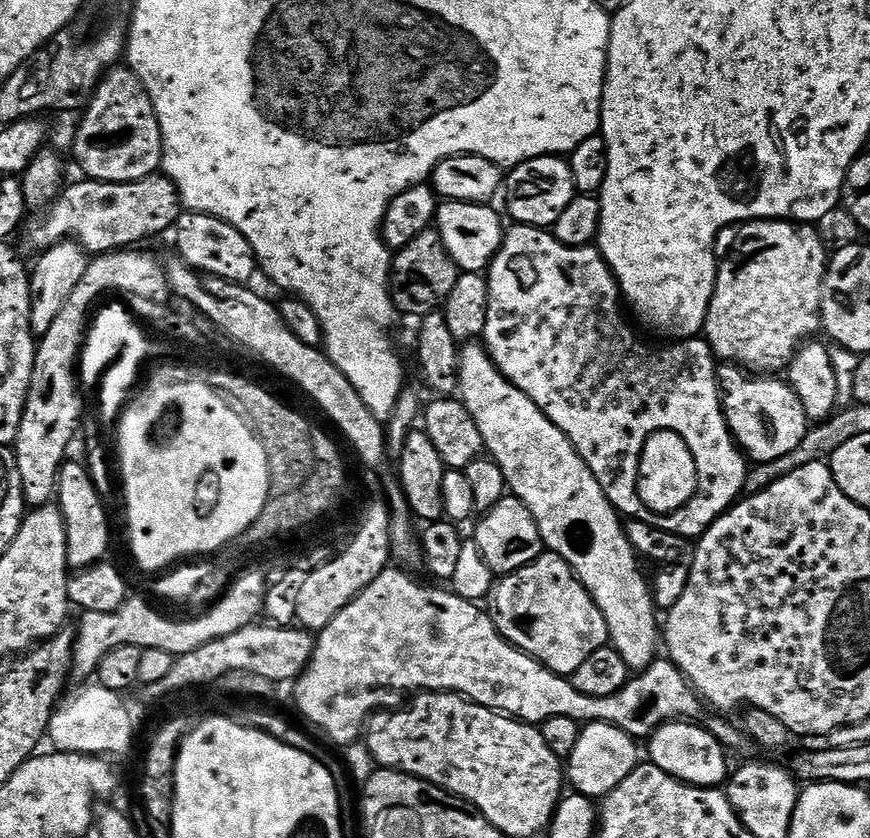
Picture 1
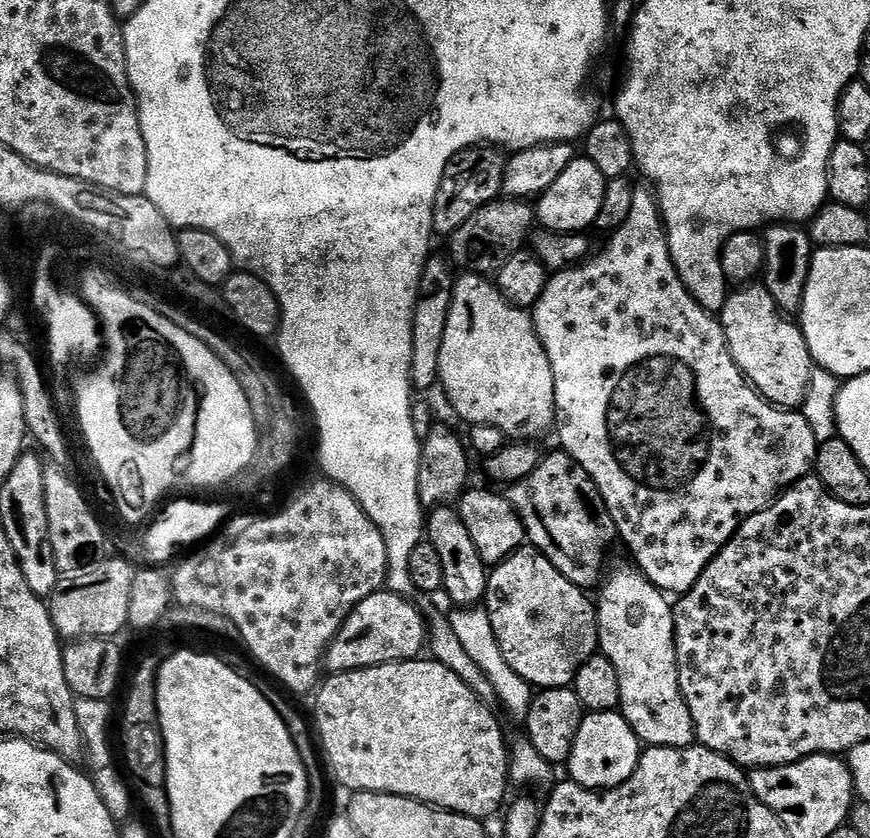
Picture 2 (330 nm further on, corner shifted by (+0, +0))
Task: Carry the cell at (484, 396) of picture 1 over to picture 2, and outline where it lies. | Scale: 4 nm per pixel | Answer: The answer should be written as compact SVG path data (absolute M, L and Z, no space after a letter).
M464 274L457 279L450 318L446 322L446 338L442 338L438 384L441 389L444 387L453 410L465 420L465 425L498 426L505 436L528 442L536 438L532 436L544 436L551 428L553 431L556 424L554 370L550 370L550 358L546 358L531 315L504 299L495 283L483 276Z

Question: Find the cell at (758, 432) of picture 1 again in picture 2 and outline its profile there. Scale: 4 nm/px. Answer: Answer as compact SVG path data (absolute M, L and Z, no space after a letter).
M763 283L751 284L737 287L740 289L729 295L723 310L718 313L728 349L744 379L768 403L785 410L799 409L807 396L814 371L804 332L799 323L788 321L791 319L780 311Z

